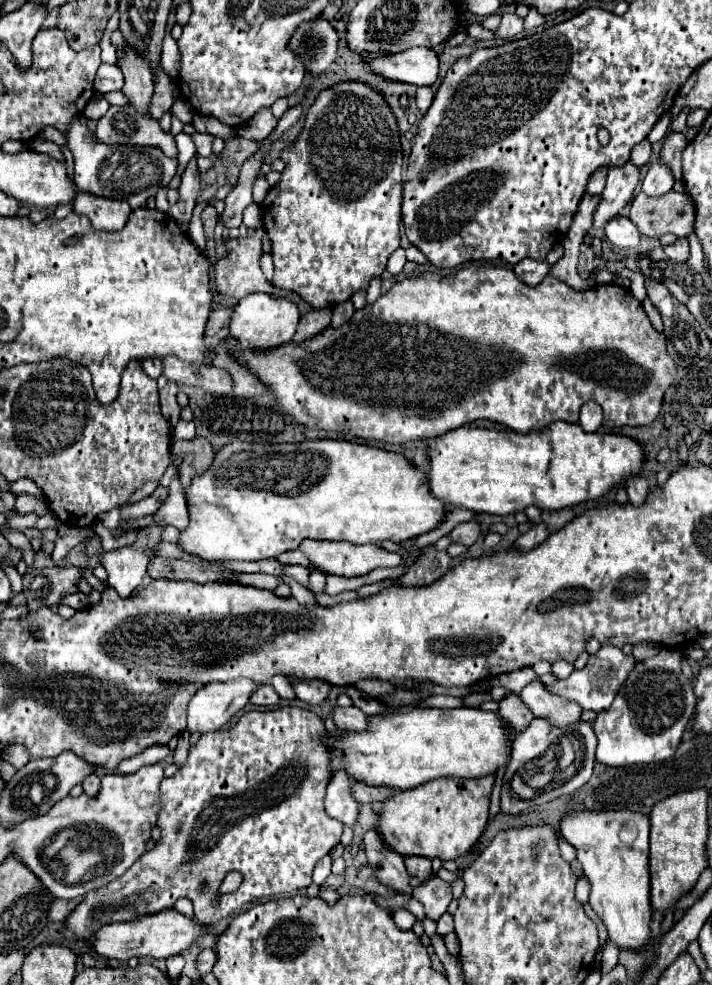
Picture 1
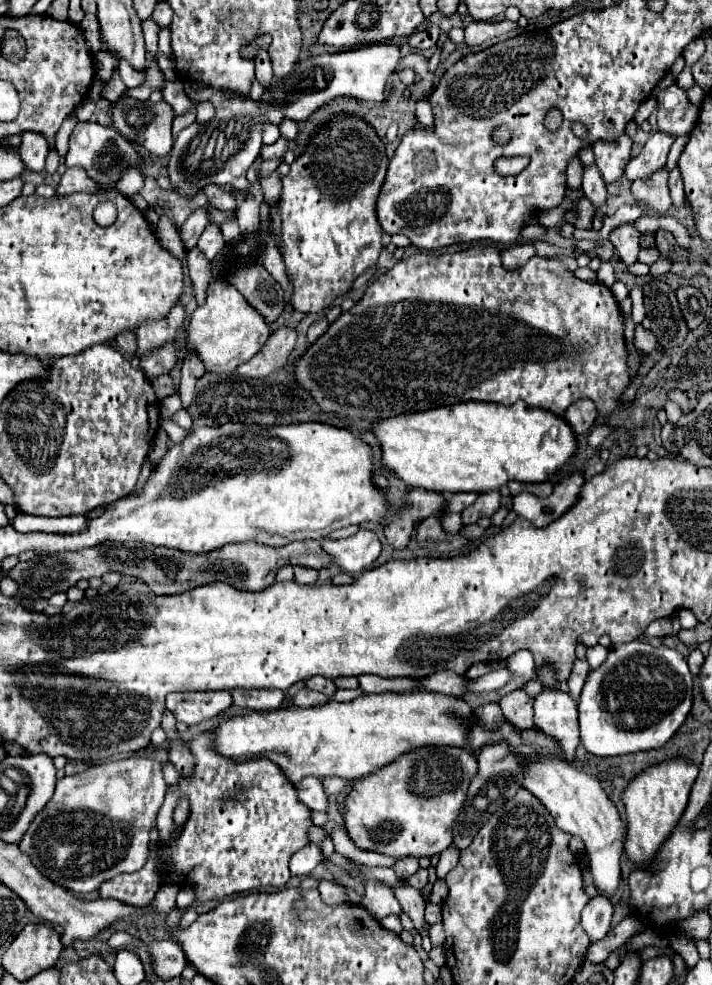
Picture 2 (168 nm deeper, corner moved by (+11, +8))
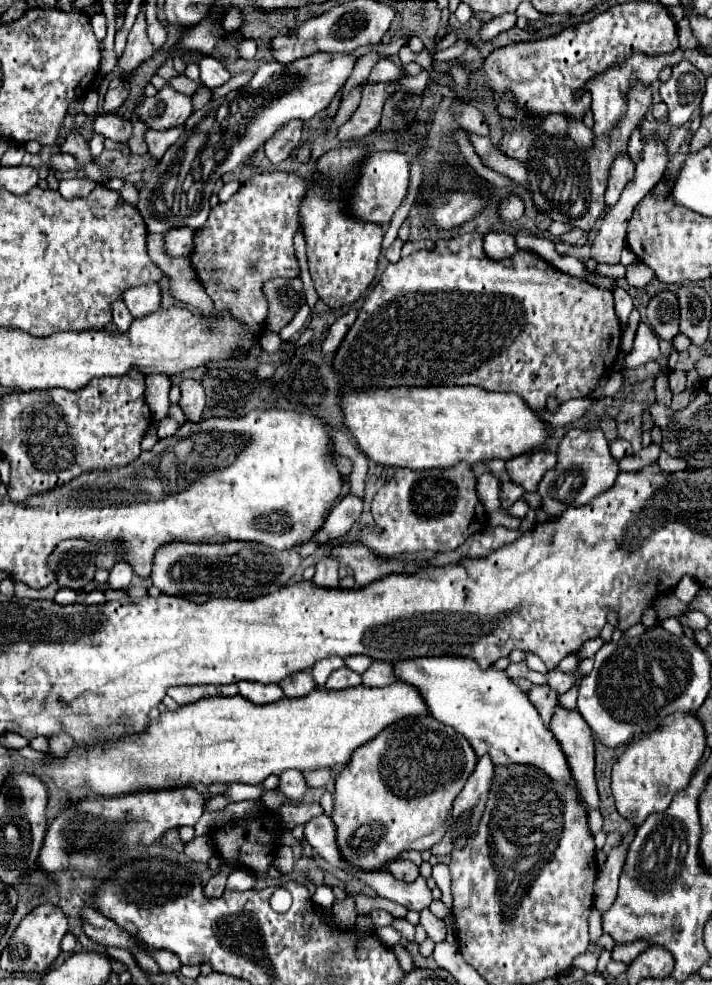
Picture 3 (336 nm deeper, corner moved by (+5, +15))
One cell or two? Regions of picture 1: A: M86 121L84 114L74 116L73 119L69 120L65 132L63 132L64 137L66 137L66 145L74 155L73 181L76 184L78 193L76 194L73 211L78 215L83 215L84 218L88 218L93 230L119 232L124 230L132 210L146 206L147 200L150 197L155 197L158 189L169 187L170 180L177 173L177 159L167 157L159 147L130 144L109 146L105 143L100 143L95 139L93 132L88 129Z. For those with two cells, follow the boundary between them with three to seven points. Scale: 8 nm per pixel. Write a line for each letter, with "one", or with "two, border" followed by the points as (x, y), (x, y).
A: two, border (78, 192), (82, 191), (93, 194), (96, 197), (125, 201), (133, 209)

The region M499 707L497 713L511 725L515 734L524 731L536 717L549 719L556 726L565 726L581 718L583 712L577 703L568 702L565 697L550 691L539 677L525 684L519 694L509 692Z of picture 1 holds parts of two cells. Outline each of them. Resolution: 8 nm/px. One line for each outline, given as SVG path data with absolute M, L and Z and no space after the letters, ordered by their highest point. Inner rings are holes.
M539 677L525 684L519 696L521 702L532 712L534 718L549 719L556 726L565 726L565 724L575 722L581 718L583 712L577 703L568 702L565 697L550 691Z
M509 692L500 701L499 707L500 709L498 709L497 713L502 716L506 723L511 725L515 734L524 731L530 725L532 719L535 719L532 712L521 702L519 694Z

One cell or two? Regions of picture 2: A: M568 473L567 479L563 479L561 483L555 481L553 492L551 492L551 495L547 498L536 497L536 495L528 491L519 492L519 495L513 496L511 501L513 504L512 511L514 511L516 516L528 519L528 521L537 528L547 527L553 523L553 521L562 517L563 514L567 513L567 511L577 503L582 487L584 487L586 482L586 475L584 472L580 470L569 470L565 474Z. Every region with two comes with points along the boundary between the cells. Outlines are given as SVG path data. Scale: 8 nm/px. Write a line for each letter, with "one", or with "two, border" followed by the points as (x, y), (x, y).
A: one

